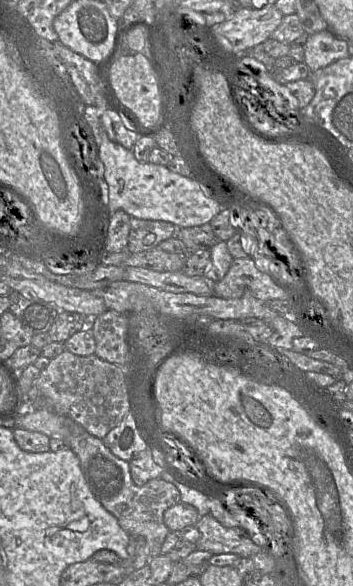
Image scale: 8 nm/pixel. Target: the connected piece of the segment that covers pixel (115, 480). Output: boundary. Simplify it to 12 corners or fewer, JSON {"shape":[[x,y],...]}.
{"shape":[[89,433],[69,447],[95,498],[149,560],[181,502],[160,478],[137,486],[129,461]]}

